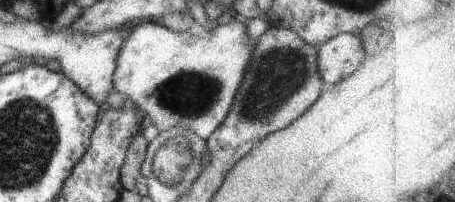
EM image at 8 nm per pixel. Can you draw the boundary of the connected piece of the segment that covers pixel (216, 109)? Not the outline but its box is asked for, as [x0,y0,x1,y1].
[112,17,256,141]

